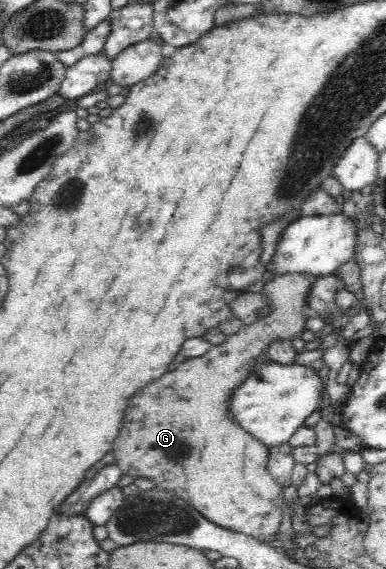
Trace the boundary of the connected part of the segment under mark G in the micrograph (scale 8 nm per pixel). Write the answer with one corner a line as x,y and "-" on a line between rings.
283,273
283,275
275,275
272,281
264,284
263,291
266,294
271,312
267,317
263,317
256,323
250,325
243,325
238,333
227,335
227,342
222,345
212,345
212,347
201,357
187,359
181,363
179,367
172,371
167,371
161,379
155,379
153,383
149,383
147,387
143,387
137,395
133,395
133,399
129,401
129,407
125,411
125,419
123,419
123,427
121,427
121,433
119,437
115,439
113,443
113,453
115,453
115,459
117,459
117,465
121,468
124,475
132,475
134,478
145,478
155,482
157,488
167,490
173,493
173,495
180,497
183,501
189,503
193,509
196,509
201,515
204,515
211,523
216,523
219,527
224,527
229,531
236,531
237,533
244,533
254,537
261,543
267,543
271,541
277,535
279,527
281,525
281,519
283,517
283,487
281,487
268,471
267,462
270,454
270,448
263,445
261,441
255,439
251,434
245,432
235,420
233,416
229,414
228,403
230,402
230,395
232,391
240,386
240,383
249,375
249,372
257,365
256,360
259,359
262,353
265,353
271,343
275,340
289,340
291,341
297,336
301,336
305,331
307,319
313,318
313,310
307,306
307,297
309,297
309,291
313,287
314,278
312,275
306,275
306,273

